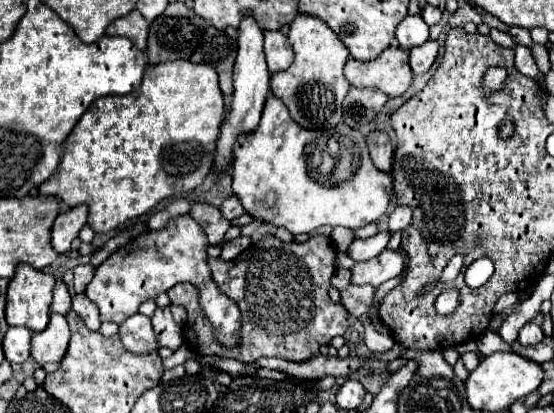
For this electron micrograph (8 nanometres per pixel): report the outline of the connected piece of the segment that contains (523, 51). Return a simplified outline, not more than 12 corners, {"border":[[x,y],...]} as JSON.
{"border":[[526,46],[514,48],[514,68],[530,78],[538,76]]}

